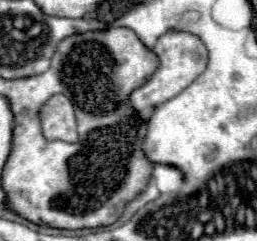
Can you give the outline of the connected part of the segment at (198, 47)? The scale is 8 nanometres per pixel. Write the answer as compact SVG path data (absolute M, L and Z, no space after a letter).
M169 31L167 35L163 35L157 45L153 47L153 53L159 59L159 67L157 71L147 79L147 83L143 83L141 87L137 87L131 95L129 95L129 107L143 119L147 121L153 107L169 101L173 95L181 93L189 83L193 83L201 71L205 71L207 65L207 51L203 47L203 43L185 31Z

